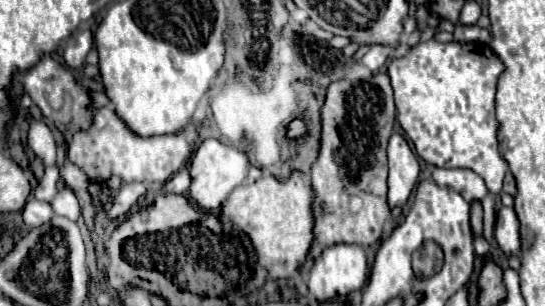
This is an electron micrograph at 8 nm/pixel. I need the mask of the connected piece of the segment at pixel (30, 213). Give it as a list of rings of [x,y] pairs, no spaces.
[[[29,199],[23,209],[23,221],[27,227],[41,227],[45,221],[51,221],[53,215],[53,207],[37,199]]]

